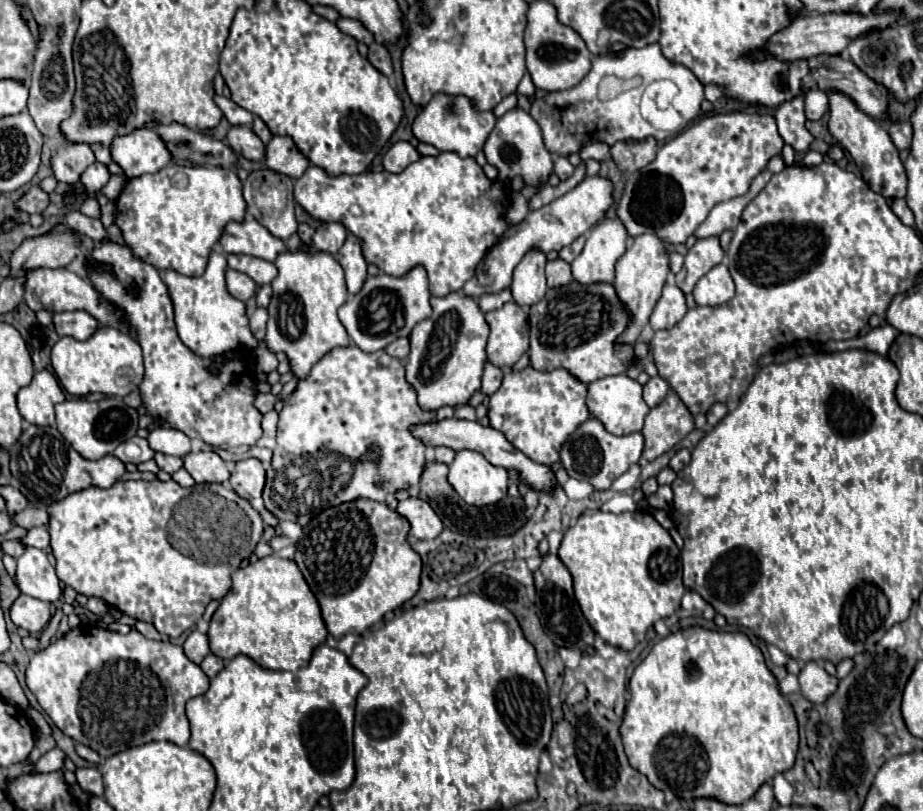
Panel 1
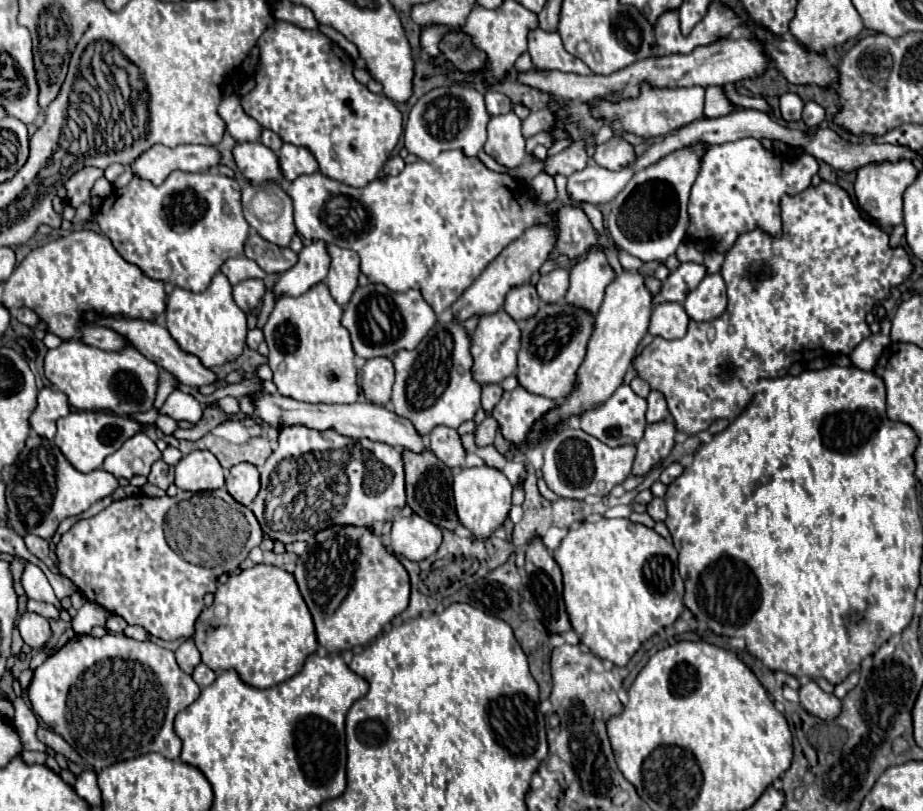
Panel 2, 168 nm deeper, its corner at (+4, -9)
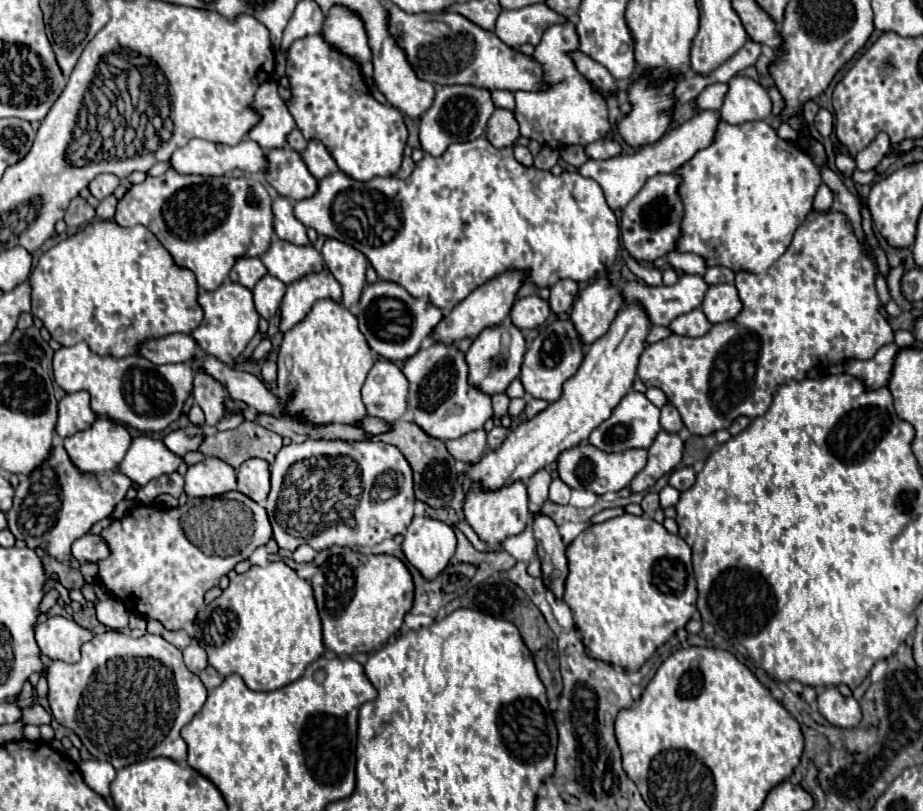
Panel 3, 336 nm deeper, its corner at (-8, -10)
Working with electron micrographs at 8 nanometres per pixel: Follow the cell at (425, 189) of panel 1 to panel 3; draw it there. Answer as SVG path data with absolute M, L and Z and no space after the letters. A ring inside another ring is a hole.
M485 136L467 144L451 144L439 158L425 154L405 180L391 176L355 182L343 172L333 172L319 180L319 188L311 198L295 202L295 216L307 228L315 228L317 234L363 252L381 280L401 284L415 298L427 296L445 314L475 288L505 270L527 268L531 270L527 280L543 288L553 286L561 278L587 282L605 272L605 268L613 268L619 256L617 218L593 180L569 170L553 176L551 172L525 168L513 158L511 148L491 148ZM349 190L357 190L357 200L345 196L347 200L339 202L337 196Z

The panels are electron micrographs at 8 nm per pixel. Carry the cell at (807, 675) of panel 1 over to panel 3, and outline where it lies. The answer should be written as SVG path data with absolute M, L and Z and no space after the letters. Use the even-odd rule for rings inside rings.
M827 686L817 696L817 708L827 722L839 728L853 728L861 720L861 710L855 698L845 698L835 686Z

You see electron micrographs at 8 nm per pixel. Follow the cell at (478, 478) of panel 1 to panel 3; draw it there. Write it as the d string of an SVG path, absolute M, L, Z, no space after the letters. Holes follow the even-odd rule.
M475 482L465 496L463 510L465 510L467 524L477 532L477 536L489 546L499 546L507 536L523 532L531 516L527 506L529 506L527 488L523 482L513 482L511 486L503 486L499 490L485 490L481 482Z

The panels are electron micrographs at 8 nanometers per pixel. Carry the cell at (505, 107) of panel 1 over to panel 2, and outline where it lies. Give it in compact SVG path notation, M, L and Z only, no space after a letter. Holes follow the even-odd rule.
M497 91L485 93L485 105L487 105L489 115L501 115L501 113L509 113L513 109L509 97L503 93L497 93Z

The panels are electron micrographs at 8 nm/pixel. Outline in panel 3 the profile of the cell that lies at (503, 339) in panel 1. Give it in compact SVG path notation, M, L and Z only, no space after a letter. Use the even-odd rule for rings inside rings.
M511 322L497 324L497 326L491 326L491 328L485 328L473 340L473 344L471 344L471 348L467 350L465 356L467 356L471 384L475 384L485 394L493 396L493 394L505 392L507 386L515 378L519 378L523 356L525 356L525 338L523 338L521 330L515 324L511 324Z

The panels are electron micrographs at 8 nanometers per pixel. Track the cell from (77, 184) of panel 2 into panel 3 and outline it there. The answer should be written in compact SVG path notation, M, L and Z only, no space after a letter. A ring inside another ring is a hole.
M99 174L95 180L91 180L89 190L97 200L103 200L105 196L113 194L113 190L119 186L119 178L115 174Z

